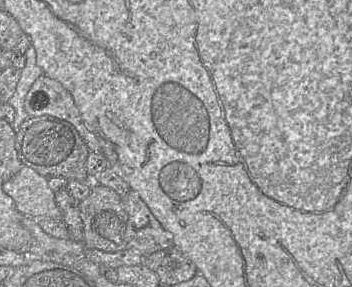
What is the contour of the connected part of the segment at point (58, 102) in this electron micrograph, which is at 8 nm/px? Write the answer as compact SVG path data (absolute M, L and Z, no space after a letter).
M41 75L31 86L24 100L29 117L53 116L74 126L92 153L102 153L96 137L85 126L72 95L56 80Z

